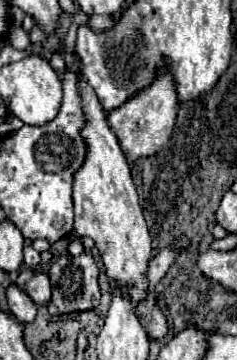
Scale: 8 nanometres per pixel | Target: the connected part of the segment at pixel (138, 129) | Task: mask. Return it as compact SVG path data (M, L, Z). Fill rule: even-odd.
M164 68L158 74L158 78L152 82L152 86L148 86L146 90L136 94L132 100L128 100L118 110L112 110L108 114L108 122L114 130L114 134L118 136L118 142L122 146L124 154L128 156L128 160L136 162L140 158L150 158L162 150L162 146L168 142L168 138L174 130L176 112L178 112L176 84L172 80L170 70Z

